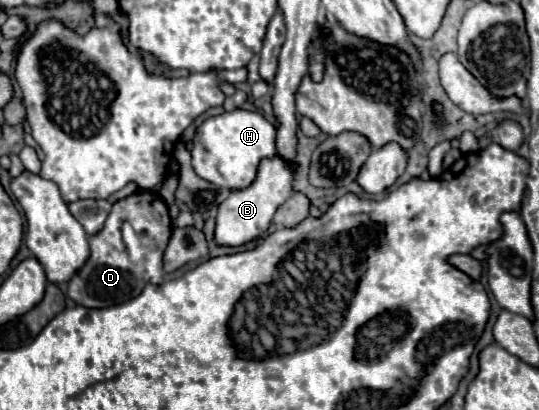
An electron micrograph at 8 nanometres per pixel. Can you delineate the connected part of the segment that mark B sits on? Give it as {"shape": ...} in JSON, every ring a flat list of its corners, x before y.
{"shape":[[273,156,273,160,261,160,257,168,257,176,249,188,233,190,225,202,219,206,215,242,223,246,241,246,253,238,259,238,263,228,269,228,275,210,291,196,293,180,297,178,297,162,281,160,281,156]]}

